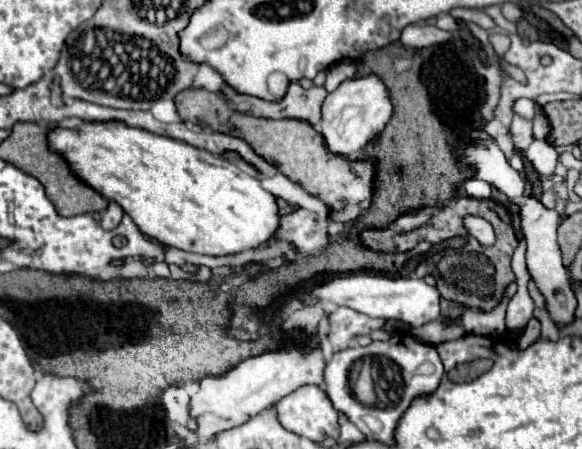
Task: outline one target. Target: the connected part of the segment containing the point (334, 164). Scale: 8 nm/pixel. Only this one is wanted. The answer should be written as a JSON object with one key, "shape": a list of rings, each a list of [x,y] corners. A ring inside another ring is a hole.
{"shape":[[[184,89],[176,97],[178,113],[184,121],[198,123],[202,127],[210,127],[212,131],[228,133],[242,137],[252,149],[262,155],[268,163],[276,165],[288,179],[298,183],[310,195],[322,199],[334,213],[342,213],[342,221],[356,219],[362,211],[366,211],[374,199],[374,175],[376,161],[374,159],[348,159],[332,153],[324,137],[302,119],[264,119],[248,113],[232,111],[222,97],[222,93],[210,93],[206,89]]]}

